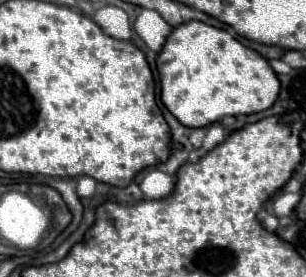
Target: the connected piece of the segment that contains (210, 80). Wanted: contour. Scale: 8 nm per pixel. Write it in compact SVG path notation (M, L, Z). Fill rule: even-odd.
M193 20L169 34L157 68L161 76L161 100L167 110L189 128L203 128L225 116L263 112L277 100L281 82L269 62L243 46L227 30Z

